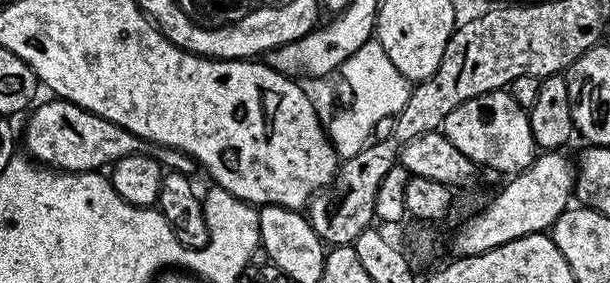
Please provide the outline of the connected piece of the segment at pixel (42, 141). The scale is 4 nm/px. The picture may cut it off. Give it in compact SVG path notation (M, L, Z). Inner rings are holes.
M52 96L49 99L49 102L41 101L27 115L29 118L24 126L24 142L22 138L22 146L29 150L25 151L39 165L70 174L87 174L111 167L113 162L122 160L122 156L141 153L142 140L126 128L89 110L83 110L65 98Z

